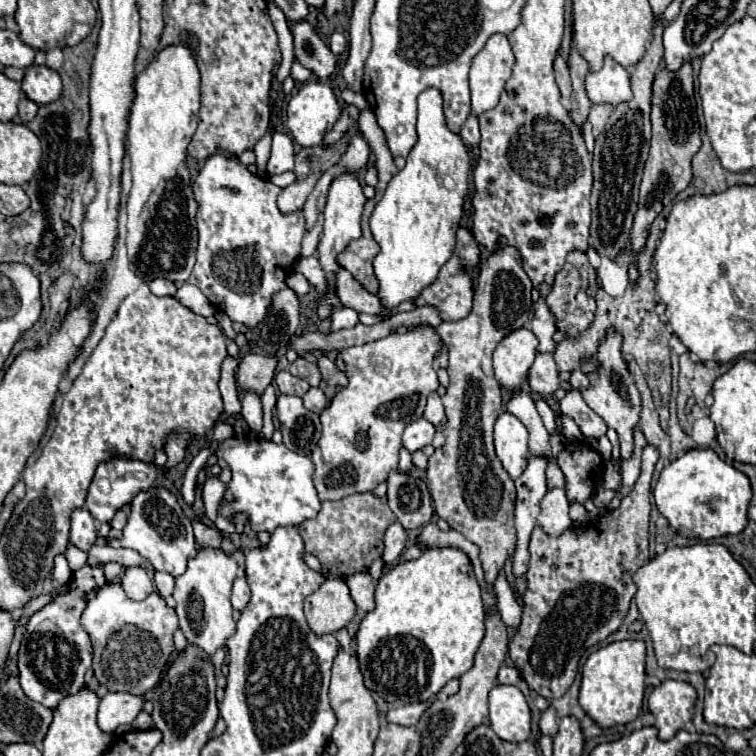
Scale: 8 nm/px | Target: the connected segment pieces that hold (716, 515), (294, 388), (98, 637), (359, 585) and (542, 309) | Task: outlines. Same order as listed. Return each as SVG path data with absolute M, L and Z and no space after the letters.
M712 448L688 450L672 460L660 474L654 488L654 498L660 514L678 532L692 532L700 540L712 540L728 534L740 534L748 524L748 504L752 488L748 478L734 466L718 458Z
M278 372L274 380L276 380L278 390L282 394L290 394L290 396L300 396L302 398L308 392L308 388L310 388L310 384L306 380L296 378L290 372Z
M108 582L98 596L86 604L80 624L92 640L94 676L110 692L144 696L160 682L170 654L174 652L178 618L158 592L152 592L142 602L134 602L124 594L124 588L118 582Z
M358 572L350 578L346 578L346 584L350 588L350 596L356 604L356 616L352 618L352 622L346 626L350 636L356 636L358 626L362 622L362 618L374 610L374 580L368 572Z
M546 282L538 286L540 298L534 302L534 318L530 322L530 330L536 334L536 338L540 342L538 352L554 352L552 336L556 332L556 318L544 302L544 298L550 294L550 290L552 290L552 286L546 284Z

